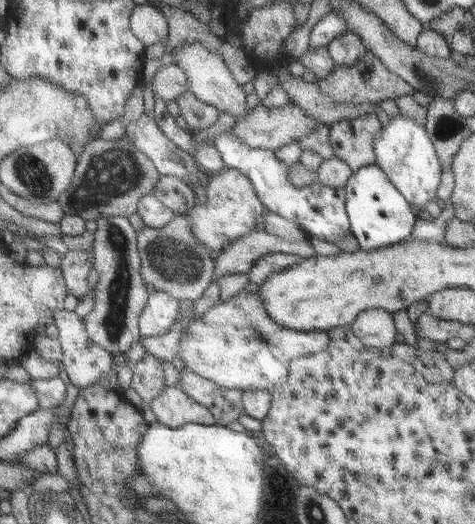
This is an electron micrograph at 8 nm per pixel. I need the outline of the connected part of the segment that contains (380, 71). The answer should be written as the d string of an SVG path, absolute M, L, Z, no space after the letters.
M369 50L360 58L353 67L337 66L326 78L326 89L323 79L319 79L317 85L321 91L330 93L330 97L334 99L350 99L352 104L383 102L386 99L396 99L401 95L413 95L415 90L404 79L390 72L388 68L382 64L380 58L373 55Z

